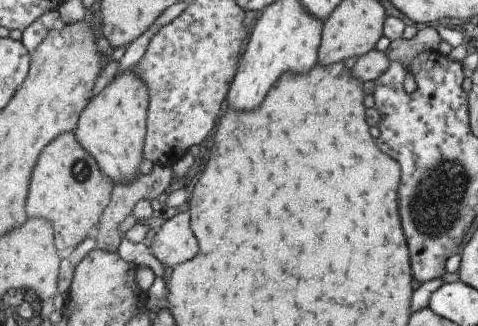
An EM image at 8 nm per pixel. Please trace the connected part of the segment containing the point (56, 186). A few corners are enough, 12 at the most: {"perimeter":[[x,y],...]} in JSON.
{"perimeter":[[73,132],[42,152],[29,218],[53,222],[57,248],[101,222],[115,182]]}

